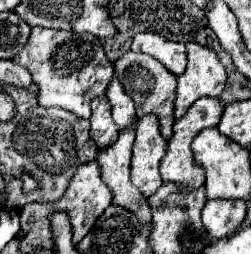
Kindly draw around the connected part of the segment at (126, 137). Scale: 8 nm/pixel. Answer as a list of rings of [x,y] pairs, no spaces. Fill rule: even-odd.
[[[136,126],[120,132],[118,140],[110,148],[100,150],[98,164],[102,168],[102,180],[106,180],[110,192],[112,192],[112,204],[128,208],[130,212],[134,212],[134,216],[138,216],[138,220],[142,220],[144,224],[150,224],[152,222],[150,206],[130,180],[134,130],[136,130]]]

